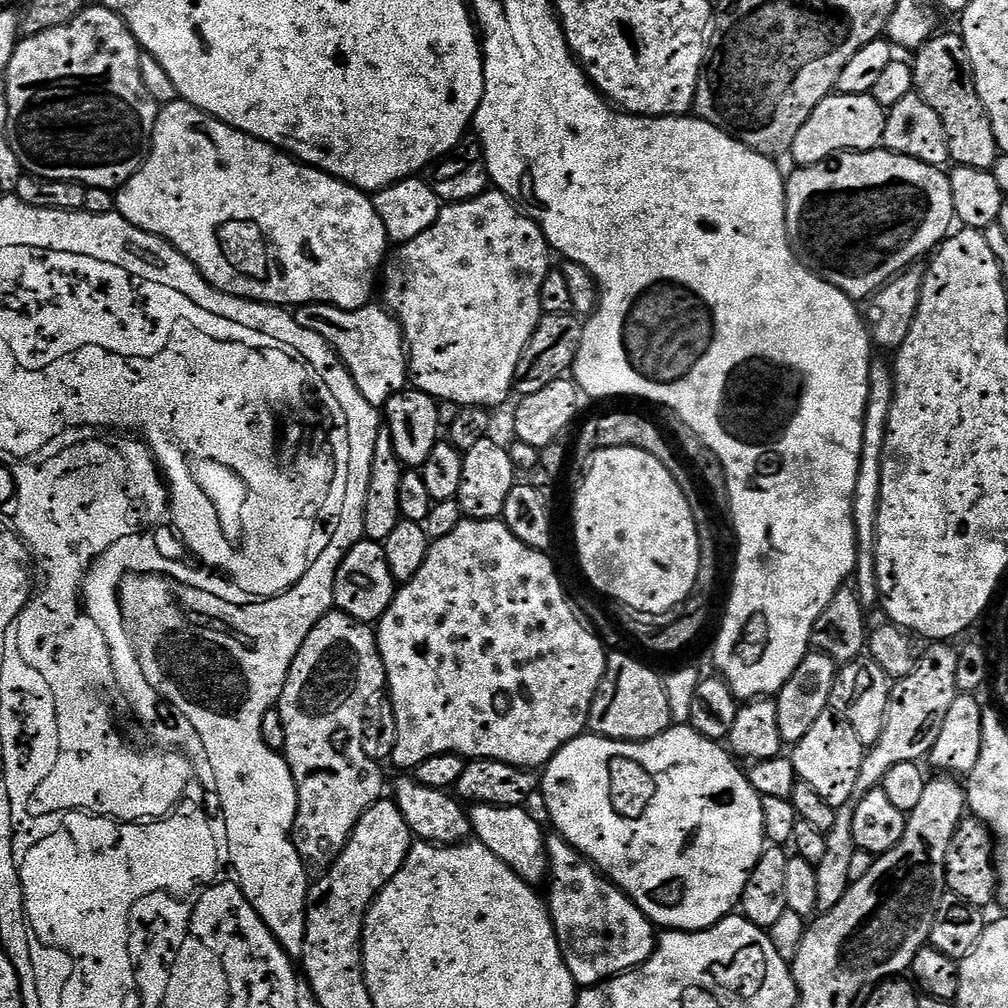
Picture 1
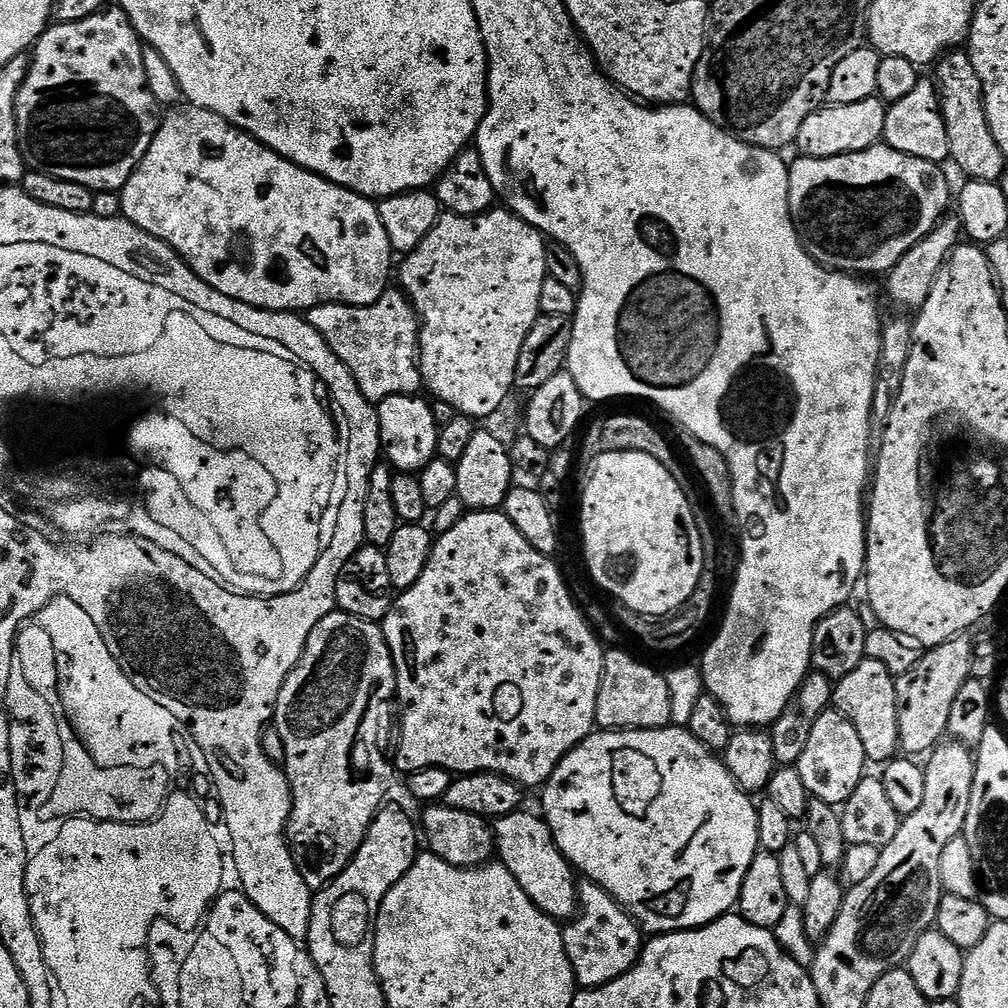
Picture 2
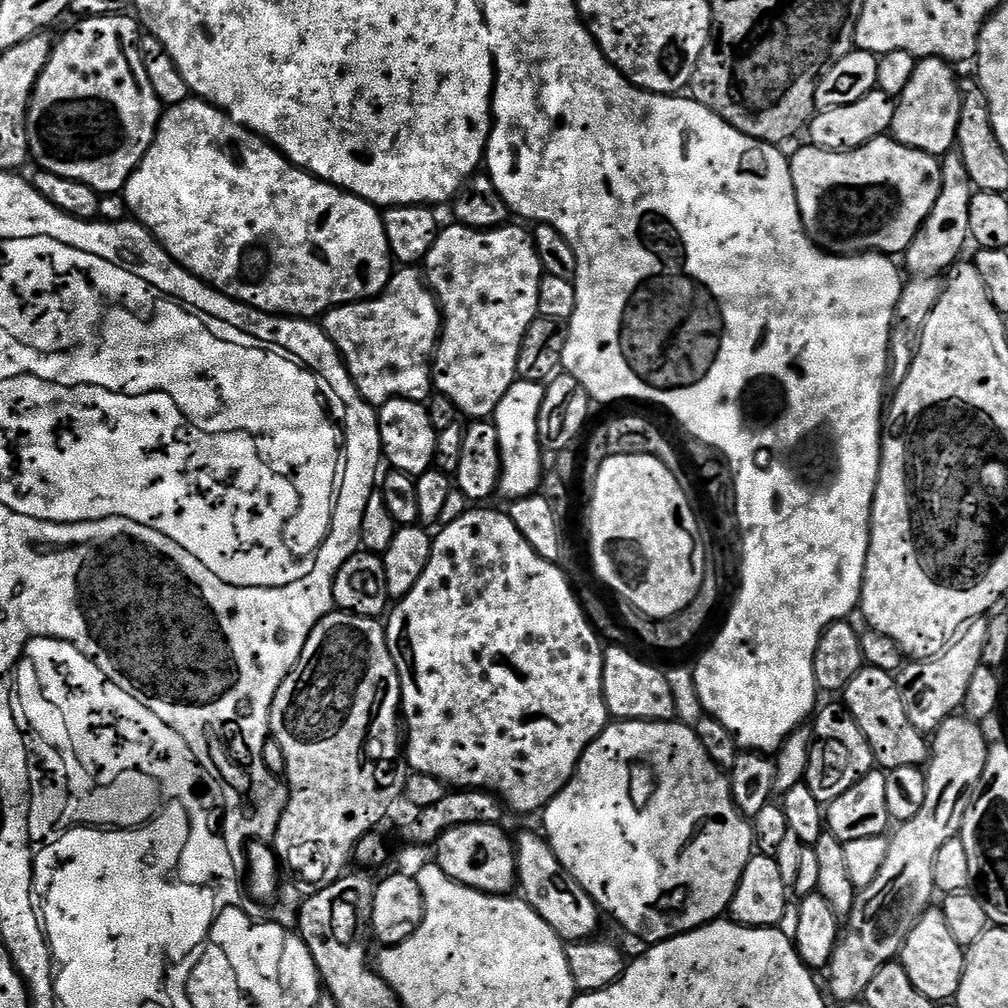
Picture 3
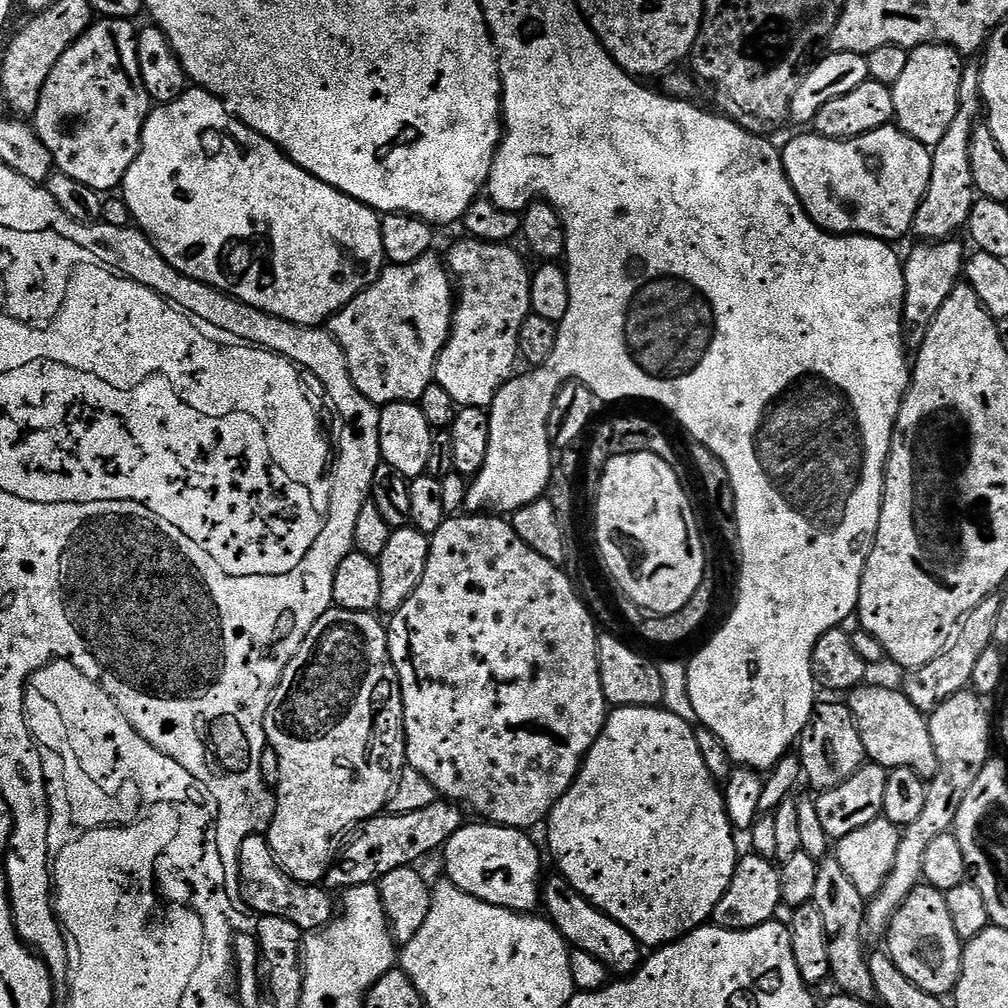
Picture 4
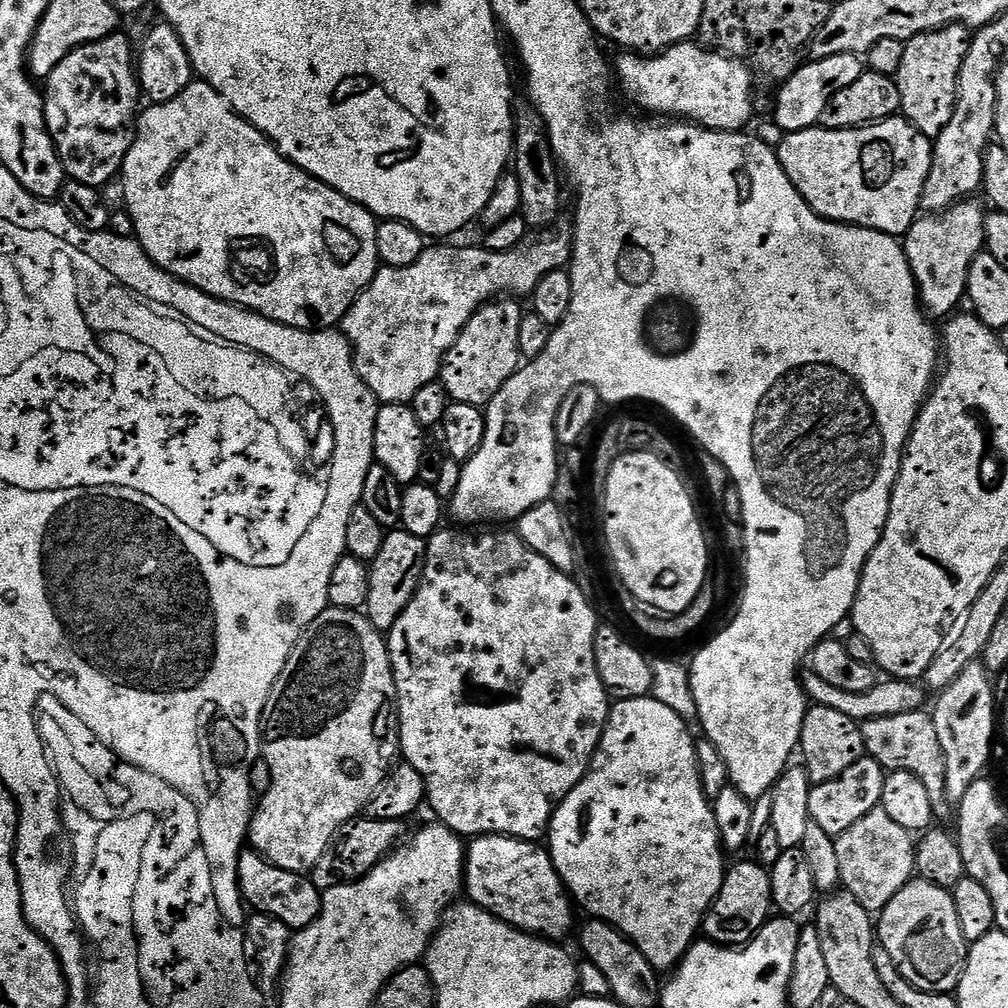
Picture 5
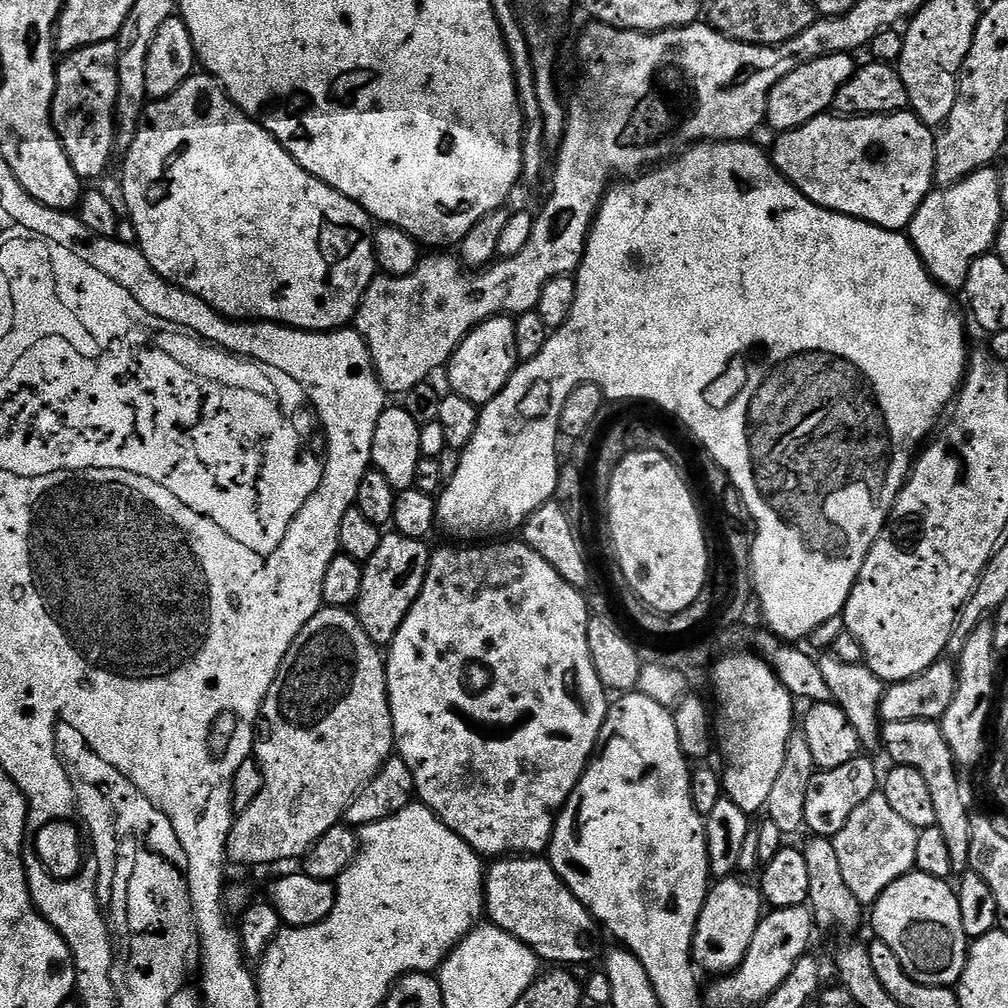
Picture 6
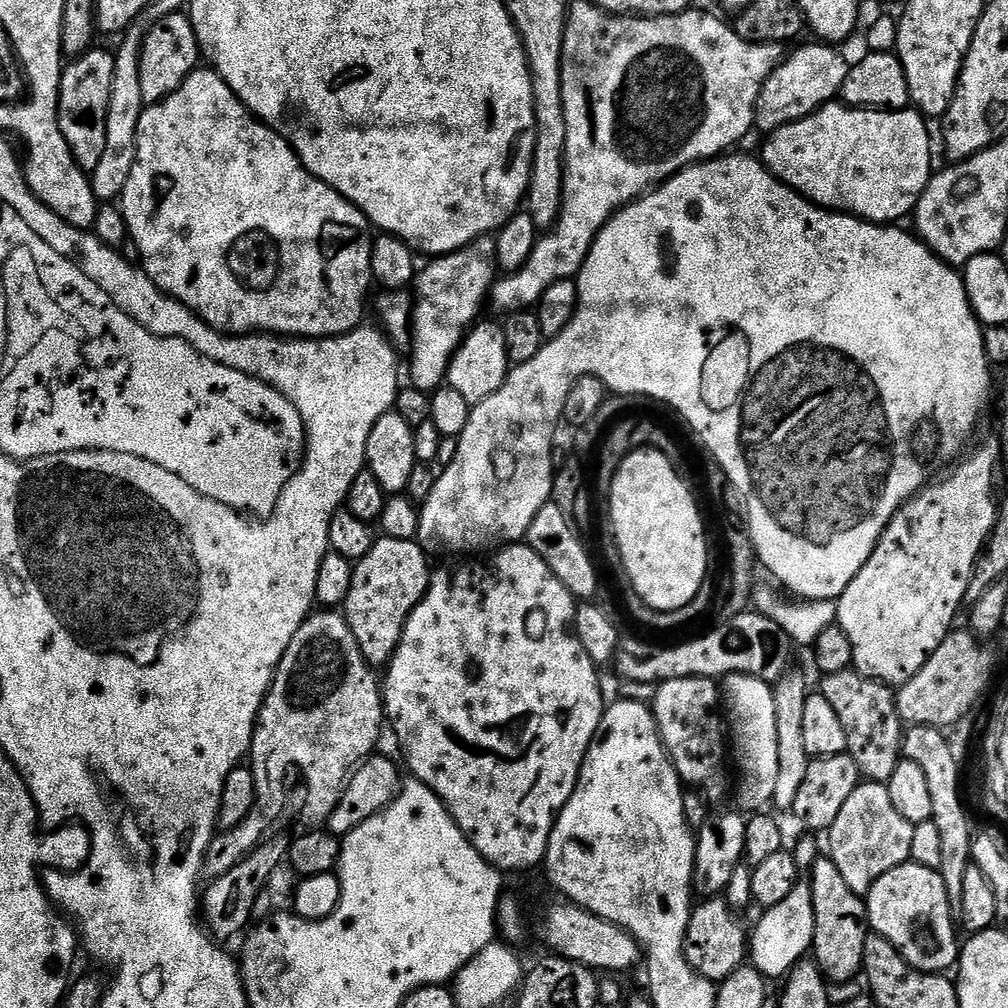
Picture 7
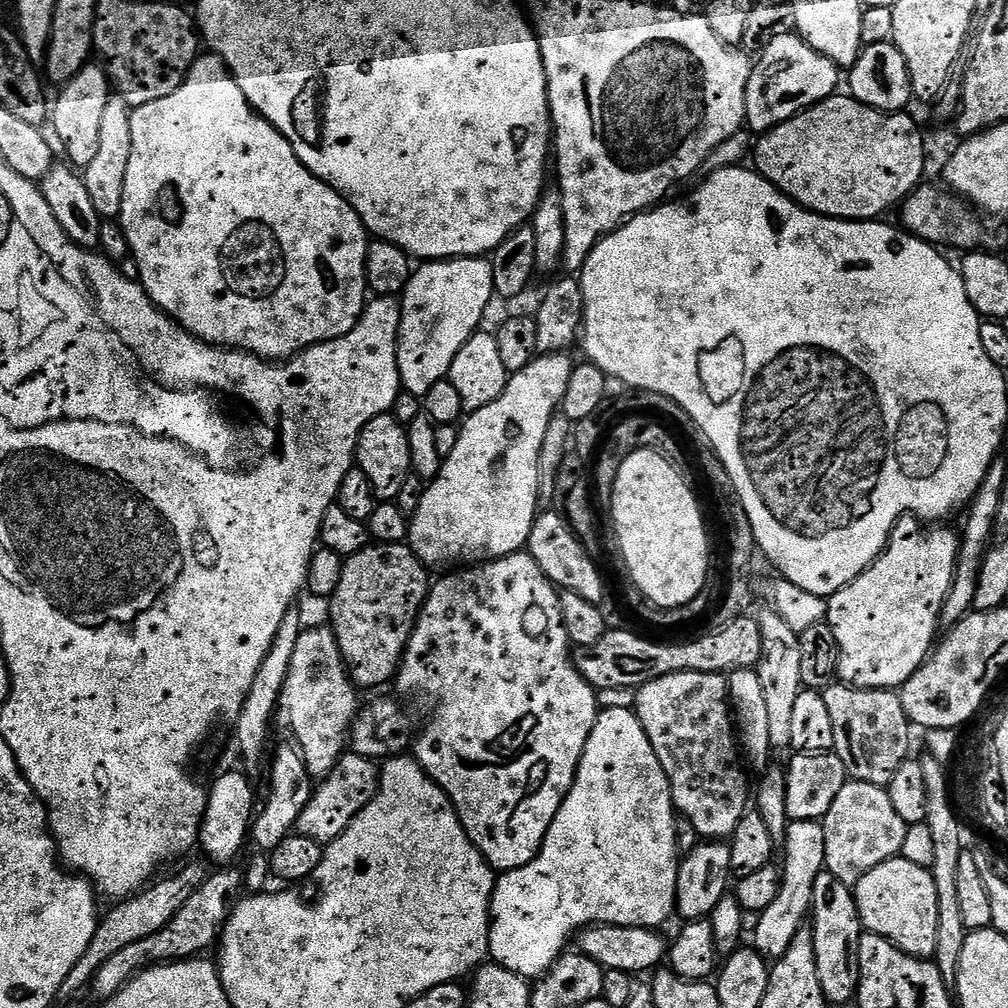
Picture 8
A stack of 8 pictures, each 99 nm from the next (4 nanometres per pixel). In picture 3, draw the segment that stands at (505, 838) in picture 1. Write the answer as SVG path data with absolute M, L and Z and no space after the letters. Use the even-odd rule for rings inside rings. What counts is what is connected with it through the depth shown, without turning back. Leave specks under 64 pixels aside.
M539 831L536 832L524 832L514 840L519 895L561 940L575 942L593 939L597 935L596 927L602 921L600 909L590 898L590 894L586 894L582 886L578 886L576 879L562 866L562 862L558 862L558 854L554 854L547 839Z

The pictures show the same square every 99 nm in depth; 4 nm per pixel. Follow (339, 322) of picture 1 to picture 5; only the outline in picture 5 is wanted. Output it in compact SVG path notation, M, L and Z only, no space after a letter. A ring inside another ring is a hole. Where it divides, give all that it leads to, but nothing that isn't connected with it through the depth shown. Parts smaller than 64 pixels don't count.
M560 218L555 224L528 235L514 246L514 250L492 252L490 249L451 248L451 243L440 242L437 248L425 247L422 258L405 268L377 267L376 277L346 310L342 321L342 331L352 347L352 361L356 363L356 373L366 382L366 386L376 396L380 404L411 405L414 394L422 386L437 383L440 369L444 366L444 355L458 342L462 330L470 318L485 304L497 298L531 297L532 291L546 278L546 274L559 272L569 267L572 258L574 224L571 219Z

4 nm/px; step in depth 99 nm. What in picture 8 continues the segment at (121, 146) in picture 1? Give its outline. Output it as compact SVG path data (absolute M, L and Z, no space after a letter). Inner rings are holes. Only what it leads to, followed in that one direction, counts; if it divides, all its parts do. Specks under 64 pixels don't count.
M89 63L71 82L59 89L60 97L55 97L50 108L50 128L56 131L64 152L77 169L83 170L94 162L98 155L98 146L102 143L102 113L106 111L106 102L110 95L108 73L99 63Z

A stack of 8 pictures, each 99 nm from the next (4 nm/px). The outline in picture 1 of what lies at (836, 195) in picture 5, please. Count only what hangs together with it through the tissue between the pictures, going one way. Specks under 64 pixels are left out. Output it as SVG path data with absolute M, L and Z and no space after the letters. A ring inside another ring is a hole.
M873 150L870 152L841 152L839 156L834 156L831 160L825 160L822 164L800 166L795 171L797 172L793 176L789 175L787 177L784 185L786 226L788 227L788 241L792 244L792 251L800 259L801 264L806 265L814 275L830 282L838 290L842 290L857 302L871 297L873 292L877 292L879 288L884 287L889 280L893 280L895 276L920 262L924 255L927 257L933 250L939 249L949 233L953 231L956 211L954 210L954 198L948 181L949 173L944 172L935 164L918 162L909 156L899 156L897 152Z

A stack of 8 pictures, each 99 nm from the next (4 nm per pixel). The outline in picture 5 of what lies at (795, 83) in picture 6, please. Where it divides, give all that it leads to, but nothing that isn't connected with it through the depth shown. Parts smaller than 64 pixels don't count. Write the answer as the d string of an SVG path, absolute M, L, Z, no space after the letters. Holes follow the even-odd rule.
M834 54L834 58L809 59L807 63L801 63L791 78L779 85L774 119L786 134L817 127L822 110L826 110L826 102L830 102L838 90L846 90L846 86L851 86L866 70L861 57L856 54Z

